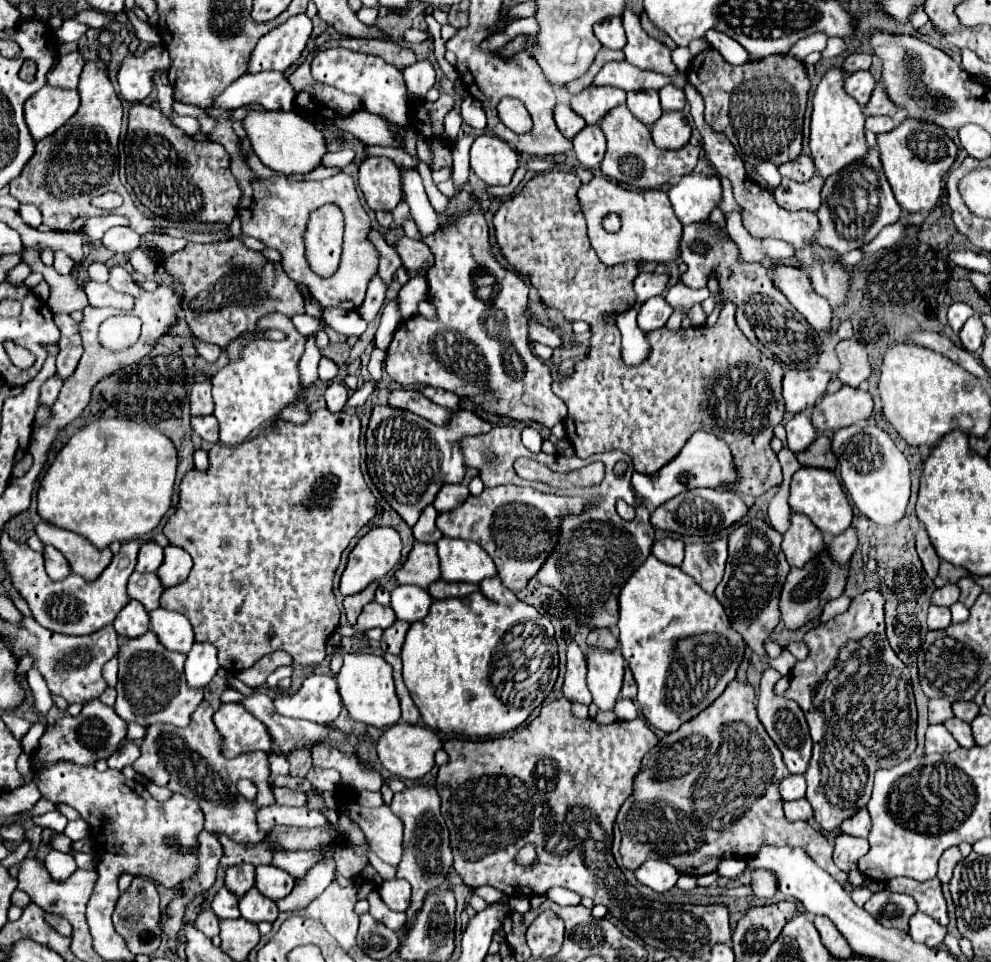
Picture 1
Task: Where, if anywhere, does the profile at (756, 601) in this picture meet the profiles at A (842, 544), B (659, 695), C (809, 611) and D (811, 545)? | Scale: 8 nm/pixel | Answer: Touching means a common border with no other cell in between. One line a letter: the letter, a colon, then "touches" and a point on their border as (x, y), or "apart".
A: apart
B: touches (729, 620)
C: touches (780, 593)
D: touches (783, 552)

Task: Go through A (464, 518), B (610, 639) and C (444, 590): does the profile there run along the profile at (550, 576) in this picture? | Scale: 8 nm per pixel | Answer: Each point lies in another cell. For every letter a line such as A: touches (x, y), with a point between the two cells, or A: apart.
A: touches (559, 538)
B: touches (602, 627)
C: apart

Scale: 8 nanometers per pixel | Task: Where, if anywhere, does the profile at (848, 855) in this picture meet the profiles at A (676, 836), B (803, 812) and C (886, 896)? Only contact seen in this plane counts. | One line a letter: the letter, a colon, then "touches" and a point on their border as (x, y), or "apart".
A: touches (834, 861)
B: apart
C: apart

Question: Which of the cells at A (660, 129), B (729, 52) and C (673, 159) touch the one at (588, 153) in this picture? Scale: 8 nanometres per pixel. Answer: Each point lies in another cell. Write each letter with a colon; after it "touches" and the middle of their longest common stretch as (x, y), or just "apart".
A: apart
B: apart
C: touches (605, 144)

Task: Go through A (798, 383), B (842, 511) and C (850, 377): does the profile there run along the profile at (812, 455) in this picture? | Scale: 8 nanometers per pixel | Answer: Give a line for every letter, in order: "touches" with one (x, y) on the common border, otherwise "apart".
A: apart
B: touches (818, 466)
C: apart

